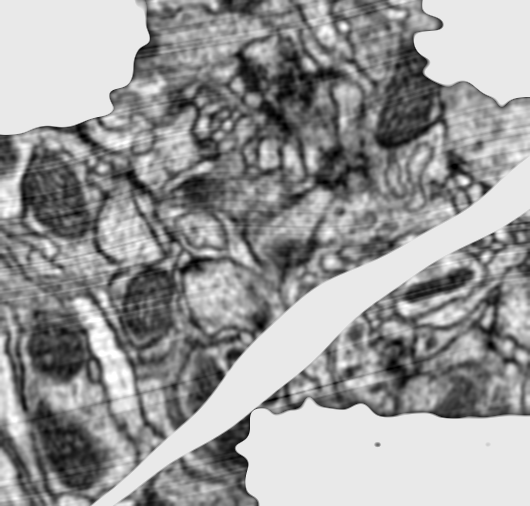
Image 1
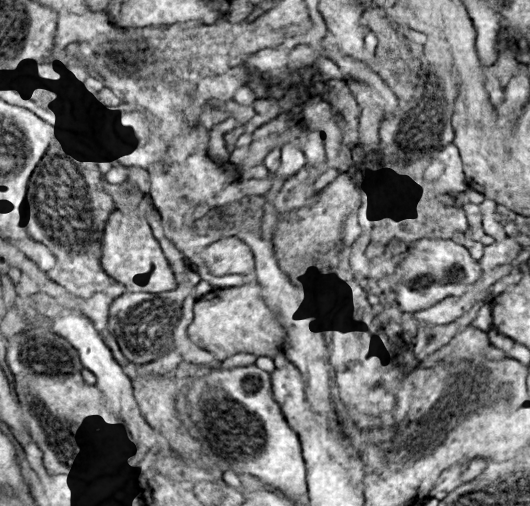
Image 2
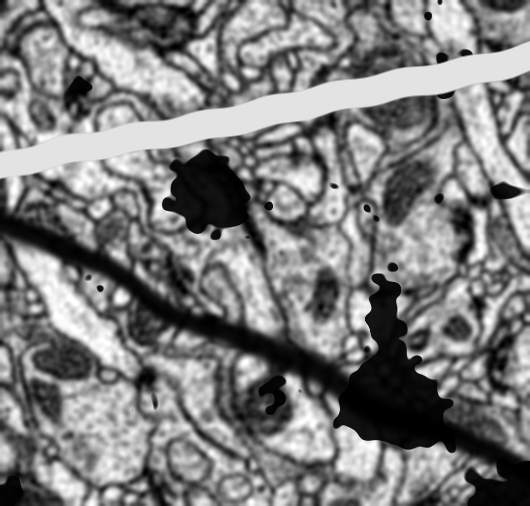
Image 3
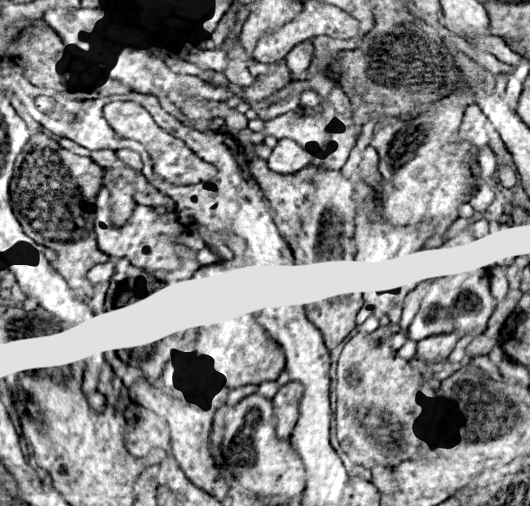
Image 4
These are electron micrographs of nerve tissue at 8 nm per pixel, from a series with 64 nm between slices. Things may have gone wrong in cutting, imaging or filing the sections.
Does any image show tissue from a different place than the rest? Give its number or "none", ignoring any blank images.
none

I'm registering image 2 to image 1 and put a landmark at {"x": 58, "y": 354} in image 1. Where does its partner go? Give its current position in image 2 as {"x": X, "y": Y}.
{"x": 49, "y": 365}

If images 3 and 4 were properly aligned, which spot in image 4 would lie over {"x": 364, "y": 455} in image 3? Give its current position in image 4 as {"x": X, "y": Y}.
{"x": 331, "y": 491}

